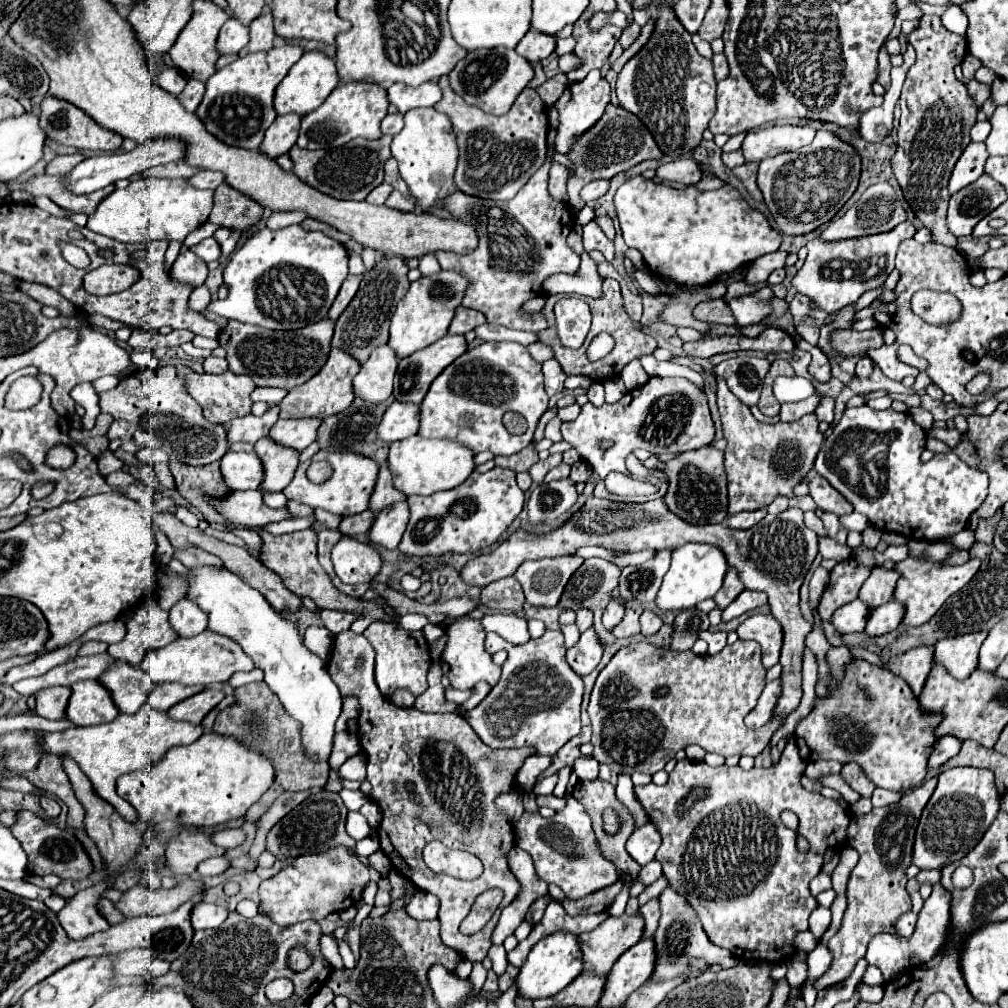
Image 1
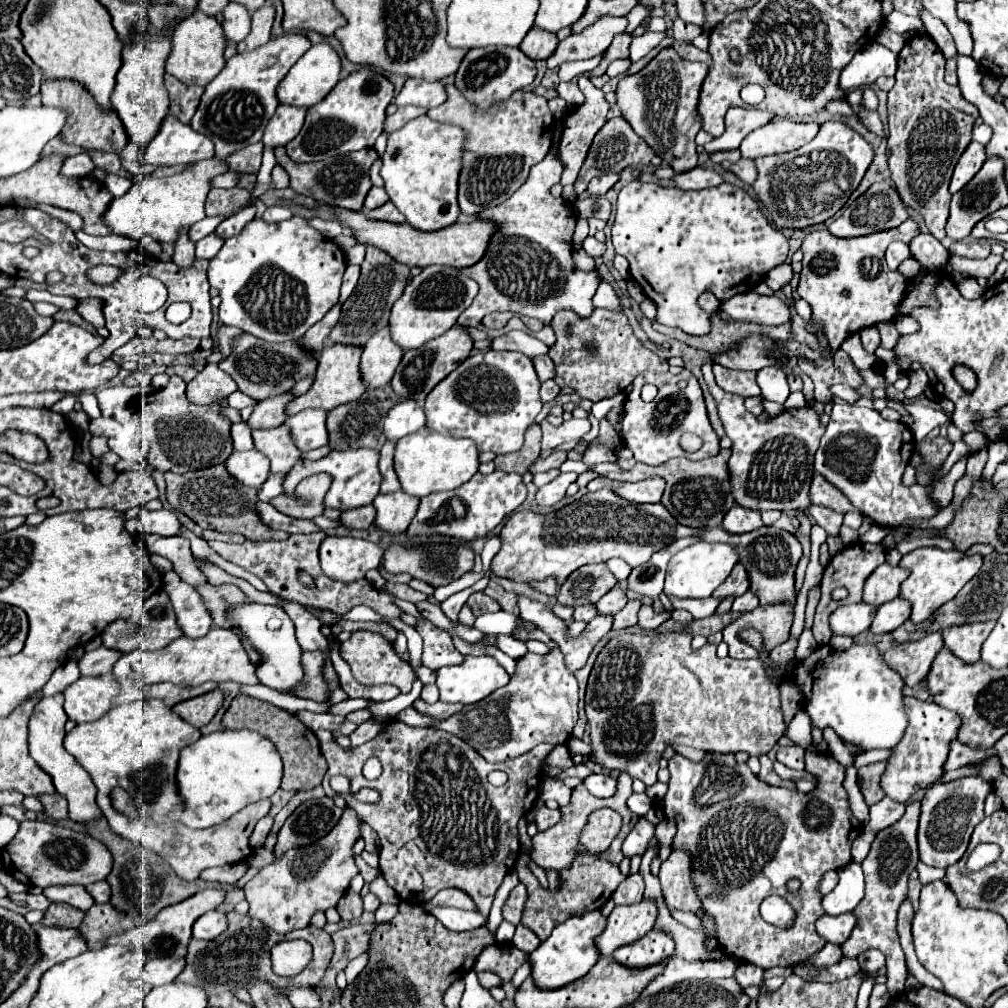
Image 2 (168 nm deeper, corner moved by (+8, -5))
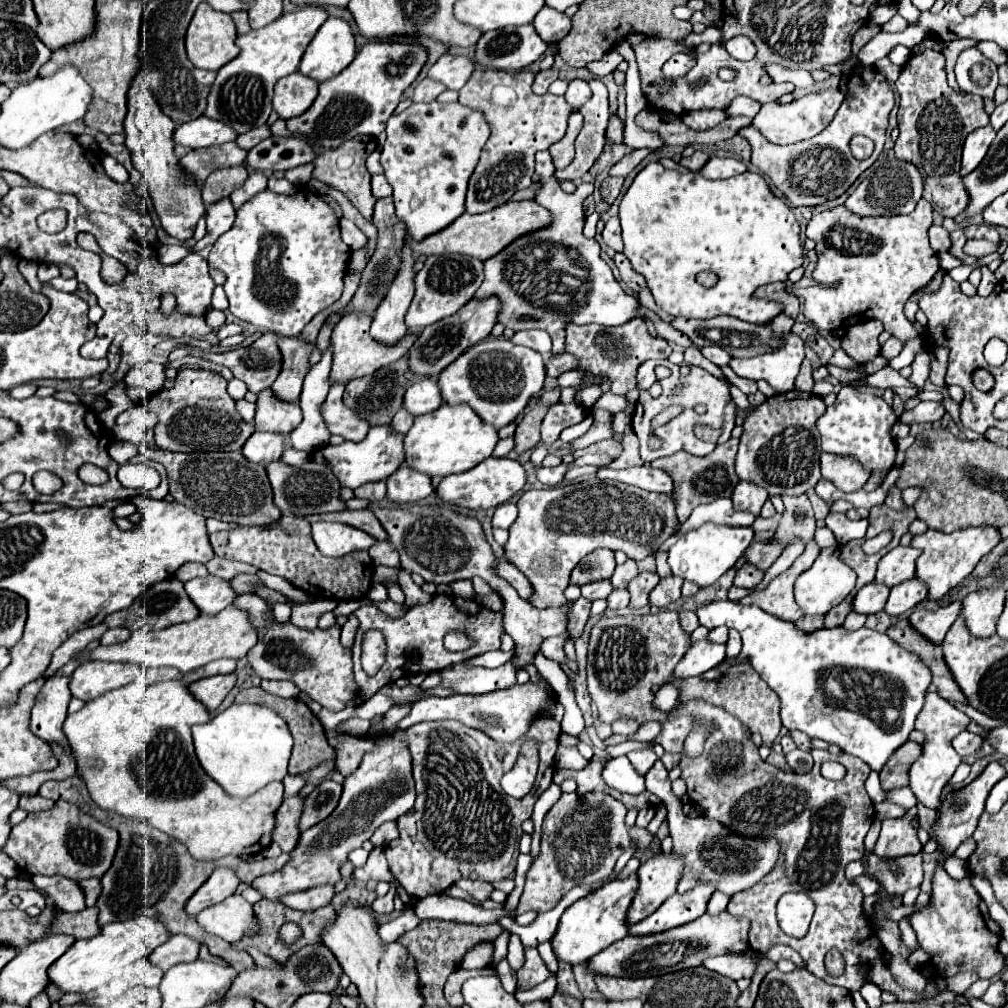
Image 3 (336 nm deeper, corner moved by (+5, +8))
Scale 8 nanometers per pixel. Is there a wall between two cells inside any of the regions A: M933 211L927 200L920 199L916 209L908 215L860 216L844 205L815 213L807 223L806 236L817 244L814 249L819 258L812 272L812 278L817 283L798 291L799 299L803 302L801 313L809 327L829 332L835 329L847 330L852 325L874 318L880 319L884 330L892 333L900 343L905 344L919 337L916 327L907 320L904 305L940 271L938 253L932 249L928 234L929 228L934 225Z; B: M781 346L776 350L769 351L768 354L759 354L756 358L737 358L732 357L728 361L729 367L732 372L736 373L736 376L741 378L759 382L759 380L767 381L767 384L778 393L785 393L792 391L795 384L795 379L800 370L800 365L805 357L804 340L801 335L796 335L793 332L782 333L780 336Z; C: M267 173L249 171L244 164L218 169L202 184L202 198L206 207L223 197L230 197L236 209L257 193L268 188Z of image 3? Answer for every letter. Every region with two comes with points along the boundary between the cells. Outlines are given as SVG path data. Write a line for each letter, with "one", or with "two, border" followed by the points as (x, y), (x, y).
A: one
B: one
C: two, border (250, 171), (246, 179), (230, 193), (230, 196)

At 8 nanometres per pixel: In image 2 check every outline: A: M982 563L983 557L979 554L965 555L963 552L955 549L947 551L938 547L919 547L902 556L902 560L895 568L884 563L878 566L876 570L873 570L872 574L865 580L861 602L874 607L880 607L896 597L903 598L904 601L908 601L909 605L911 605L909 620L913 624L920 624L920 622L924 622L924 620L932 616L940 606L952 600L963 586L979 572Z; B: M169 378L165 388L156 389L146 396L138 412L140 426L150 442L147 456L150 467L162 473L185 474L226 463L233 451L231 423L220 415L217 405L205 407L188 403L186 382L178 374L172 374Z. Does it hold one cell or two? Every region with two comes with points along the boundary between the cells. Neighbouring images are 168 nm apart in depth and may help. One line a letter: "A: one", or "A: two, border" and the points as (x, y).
A: two, border (898, 567), (905, 568), (908, 571), (907, 576), (899, 586), (899, 596)
B: one

